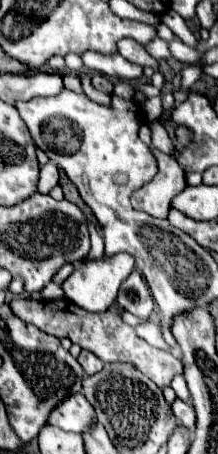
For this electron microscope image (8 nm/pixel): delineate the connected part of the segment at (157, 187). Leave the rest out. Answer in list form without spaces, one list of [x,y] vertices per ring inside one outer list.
[[[154,146],[150,148],[158,160],[158,174],[132,194],[132,206],[154,218],[168,218],[172,198],[186,188],[184,170],[178,162],[174,162],[174,158],[168,158]]]

